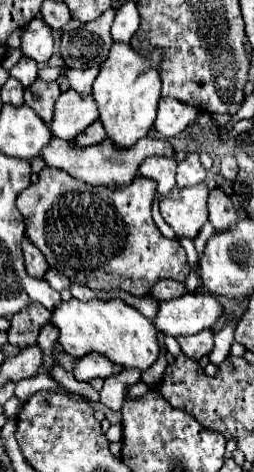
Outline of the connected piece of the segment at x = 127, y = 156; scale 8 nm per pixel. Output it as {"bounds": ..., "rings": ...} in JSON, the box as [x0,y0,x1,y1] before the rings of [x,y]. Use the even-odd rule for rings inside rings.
{"bounds":[42,137,174,187],"rings":[[[144,137],[142,141],[138,141],[138,145],[134,145],[134,149],[114,149],[114,145],[110,145],[110,141],[102,141],[98,145],[92,145],[90,149],[74,149],[74,145],[70,141],[62,141],[62,139],[52,139],[50,147],[46,147],[42,151],[42,159],[46,161],[48,167],[58,167],[64,169],[66,173],[70,173],[74,179],[80,179],[84,183],[90,185],[104,185],[104,187],[126,187],[132,183],[132,179],[138,173],[138,167],[142,165],[144,159],[148,157],[172,157],[174,155],[174,145],[166,139],[154,139],[154,137]]]}

